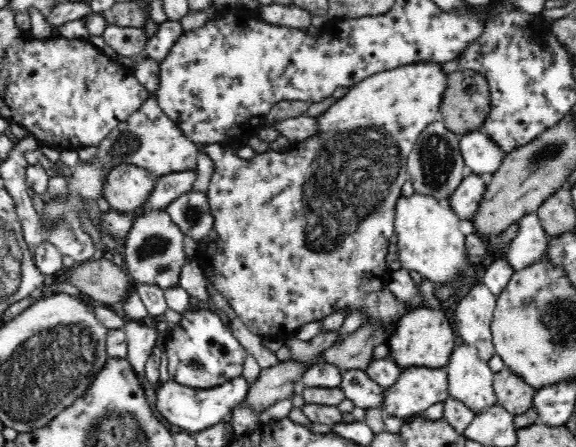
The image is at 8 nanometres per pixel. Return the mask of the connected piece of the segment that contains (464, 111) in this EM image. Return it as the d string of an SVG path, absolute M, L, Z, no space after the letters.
M462 69L454 71L446 76L446 90L442 94L440 105L442 121L452 132L459 135L468 134L474 130L480 131L484 120L490 114L490 89L488 79L474 70Z

